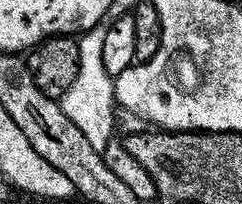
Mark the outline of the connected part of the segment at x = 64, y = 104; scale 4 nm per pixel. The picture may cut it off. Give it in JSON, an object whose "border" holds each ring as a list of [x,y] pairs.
{"border":[[[104,20],[80,35],[78,50],[81,55],[81,65],[78,67],[77,80],[59,100],[60,108],[63,109],[66,117],[81,130],[90,146],[100,154],[114,137],[115,120],[119,123],[120,133],[123,134],[146,132],[149,128],[147,120],[141,118],[141,114],[133,114],[133,110],[125,110],[116,105],[114,79],[106,72],[102,58],[103,45],[109,25],[110,23]]]}

